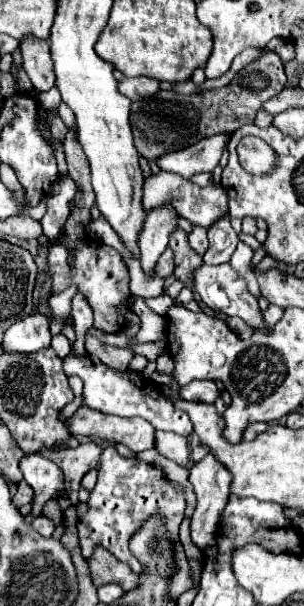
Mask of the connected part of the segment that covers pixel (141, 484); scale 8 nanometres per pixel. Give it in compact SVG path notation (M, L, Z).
M105 446L99 458L99 480L93 488L89 500L89 512L79 520L79 538L81 538L81 552L85 558L91 556L93 546L101 544L107 548L113 556L117 556L121 562L125 562L135 574L141 572L139 562L129 550L129 538L137 532L139 524L151 516L153 512L161 510L167 518L168 534L173 547L179 538L179 528L185 512L185 496L175 494L171 484L167 482L161 468L143 462L139 458L121 458L115 450L115 446Z

